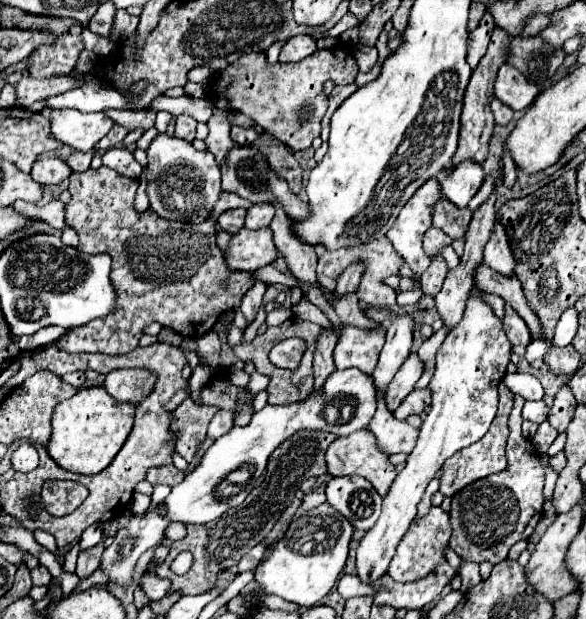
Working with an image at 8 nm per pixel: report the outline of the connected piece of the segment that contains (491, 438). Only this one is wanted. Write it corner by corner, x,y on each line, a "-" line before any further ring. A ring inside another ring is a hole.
500,384
498,386
500,390
500,408
498,408
498,414
494,418
494,424
490,426
490,430
486,432
486,436
482,440
478,440
476,444
470,444
468,448
462,448
458,450
454,456
450,456
450,460
446,460
446,464
442,466
444,468
444,474
440,478
440,492
444,496
454,496
456,492
460,492
462,488
466,488
468,484
480,480
480,478
486,478
490,474
496,474
496,472
502,472
506,468
506,454
504,454
504,448
506,448
506,440
508,440
508,416
510,416
510,410
514,406
514,394
510,392
510,388
506,384

